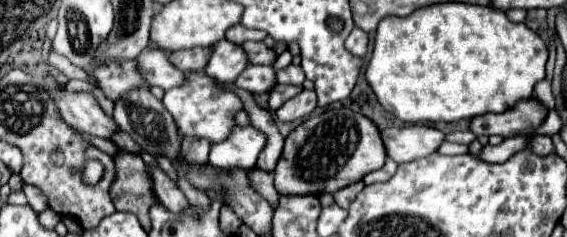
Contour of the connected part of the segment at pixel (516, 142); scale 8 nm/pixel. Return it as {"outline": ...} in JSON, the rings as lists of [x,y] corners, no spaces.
{"outline":[[[511,137],[511,139],[503,139],[503,143],[499,143],[495,147],[485,145],[479,159],[489,161],[489,163],[505,163],[509,157],[513,157],[515,153],[519,153],[523,149],[525,149],[525,137]]]}

